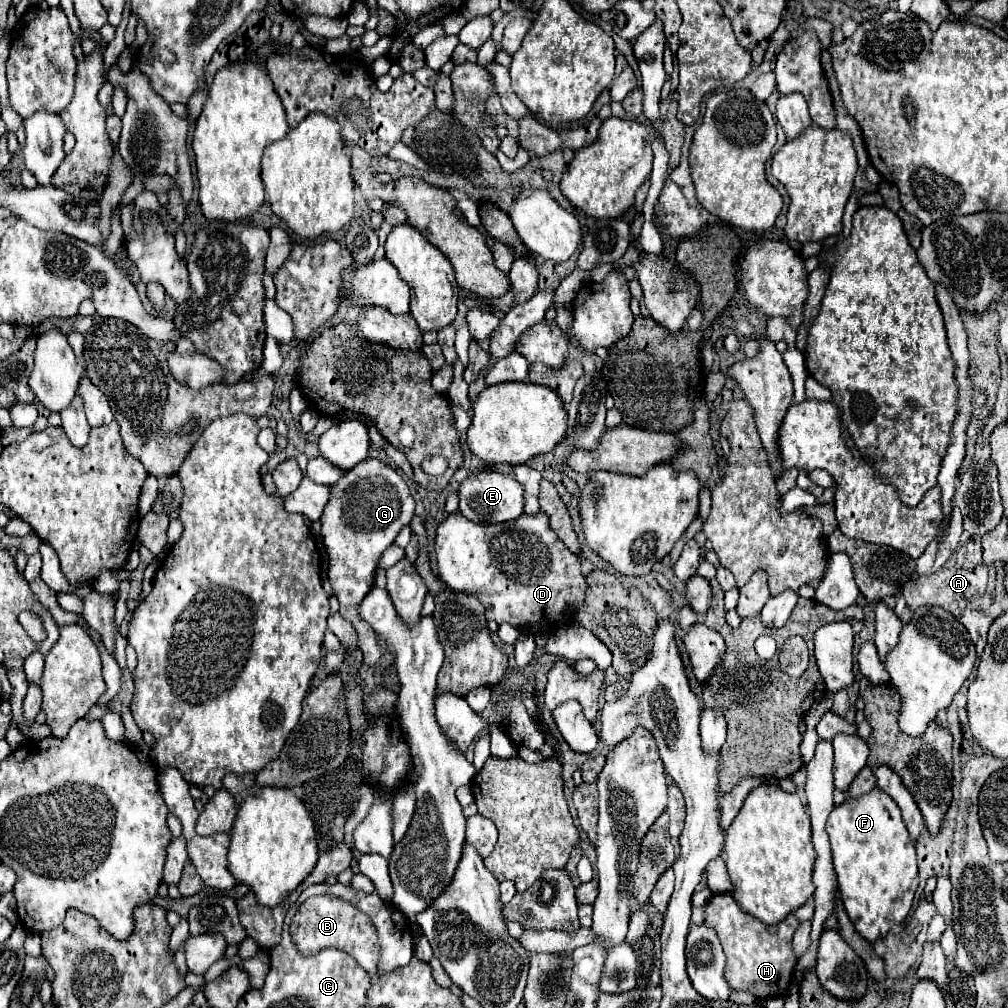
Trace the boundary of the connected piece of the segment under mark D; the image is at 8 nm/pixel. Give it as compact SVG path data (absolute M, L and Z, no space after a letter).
M459 511L447 515L439 527L435 537L435 555L439 565L439 579L447 583L451 589L459 589L475 595L483 605L487 619L503 621L515 627L527 627L529 631L547 631L547 625L569 621L579 601L583 601L583 593L587 589L585 577L579 569L579 557L573 555L559 537L549 529L547 517L543 513L535 517L521 515L517 521L499 523L499 525L477 525L465 519Z

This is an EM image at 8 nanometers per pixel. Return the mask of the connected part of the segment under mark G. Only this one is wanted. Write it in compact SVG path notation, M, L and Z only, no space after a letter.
M367 459L357 463L347 477L339 479L331 487L331 499L321 515L321 535L329 555L329 581L341 603L341 617L351 621L359 633L359 649L363 653L365 667L379 665L383 653L375 631L361 619L359 605L375 585L379 557L395 541L397 533L409 525L413 513L415 501L403 477L387 463Z

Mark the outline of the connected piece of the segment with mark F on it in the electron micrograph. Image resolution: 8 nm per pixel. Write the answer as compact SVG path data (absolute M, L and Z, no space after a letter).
M879 787L871 789L871 793L867 793L863 797L855 797L855 799L849 797L843 805L839 805L831 811L829 821L827 821L827 835L831 841L839 895L845 905L845 911L847 911L851 923L855 925L855 929L869 943L875 943L877 939L883 939L893 925L899 925L905 921L905 917L911 911L913 897L915 897L915 891L919 885L915 845L909 839L909 833L907 833L901 813L899 813L899 807Z

